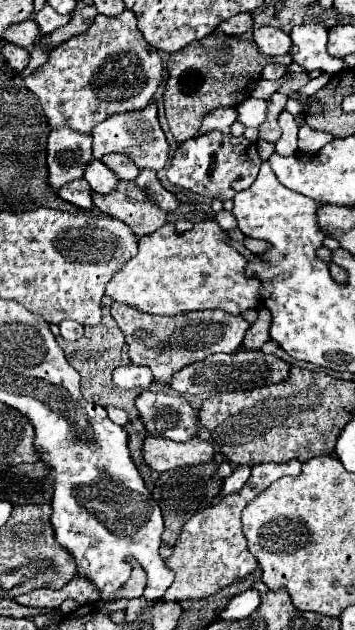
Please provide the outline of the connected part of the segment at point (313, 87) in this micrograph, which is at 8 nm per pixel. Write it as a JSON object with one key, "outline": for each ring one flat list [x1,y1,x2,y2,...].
{"outline":[[322,72,322,74,315,78,312,79,306,86,301,88,298,93,304,93,307,96,312,96,313,93,317,93,320,89,322,89,331,79,333,78,334,75]]}

